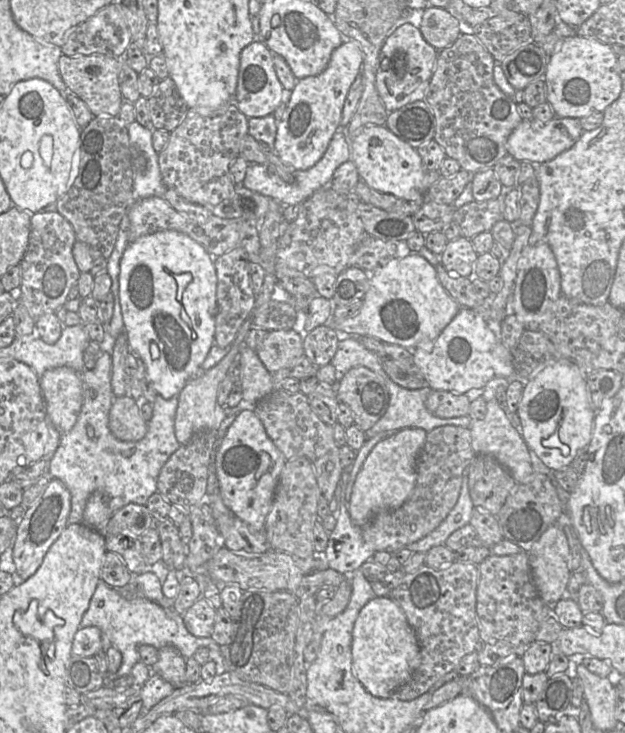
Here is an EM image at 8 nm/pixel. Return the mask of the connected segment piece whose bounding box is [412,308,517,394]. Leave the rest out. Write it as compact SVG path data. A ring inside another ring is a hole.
M460 308L452 321L443 329L433 344L431 351L415 349L414 361L432 390L444 390L456 394L466 394L471 389L481 389L494 378L508 378L517 374L513 354L490 328L488 323L473 309Z

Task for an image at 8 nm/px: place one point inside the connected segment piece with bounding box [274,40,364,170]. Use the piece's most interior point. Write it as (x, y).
(314, 112)

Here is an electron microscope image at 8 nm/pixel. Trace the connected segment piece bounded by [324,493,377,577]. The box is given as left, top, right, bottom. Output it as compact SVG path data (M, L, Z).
M344 493L344 500L341 504L337 523L334 530L330 533L328 547L324 553L325 562L331 569L349 577L353 572L361 569L364 563L372 560L376 552L377 551L373 550L365 542L362 536L362 528L357 527L352 521L350 516L350 506L345 500Z

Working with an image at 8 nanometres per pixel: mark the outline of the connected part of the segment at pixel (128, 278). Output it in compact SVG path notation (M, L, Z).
M163 230L145 235L130 243L125 249L120 263L120 302L124 320L124 331L127 334L131 350L136 352L145 365L146 378L150 381L157 394L165 399L179 395L186 383L202 367L211 347L215 344L217 315L217 274L214 260L199 243L184 233L174 230Z

